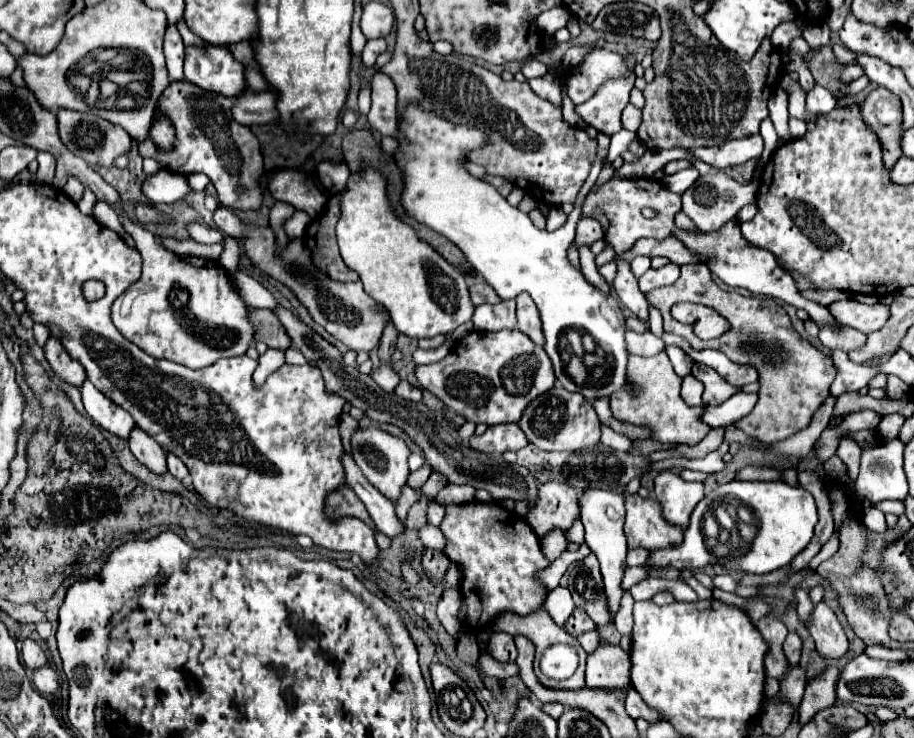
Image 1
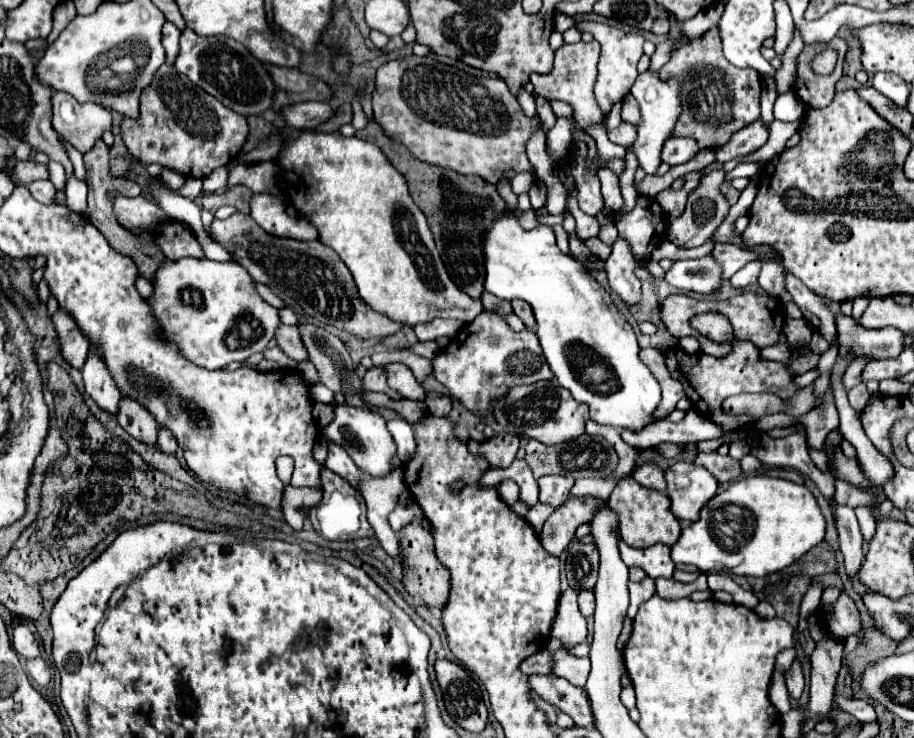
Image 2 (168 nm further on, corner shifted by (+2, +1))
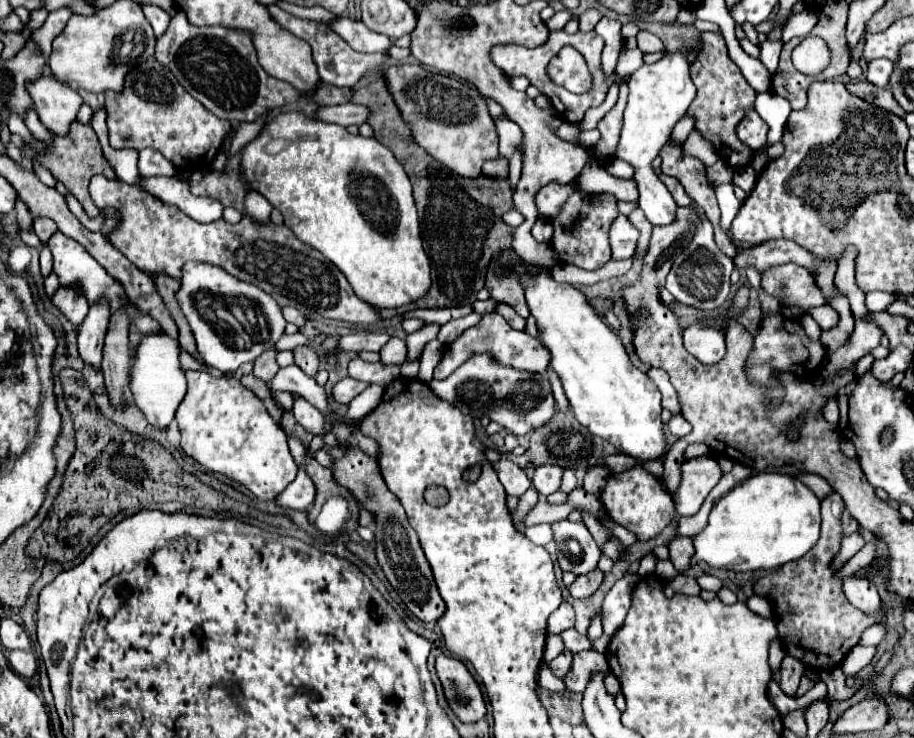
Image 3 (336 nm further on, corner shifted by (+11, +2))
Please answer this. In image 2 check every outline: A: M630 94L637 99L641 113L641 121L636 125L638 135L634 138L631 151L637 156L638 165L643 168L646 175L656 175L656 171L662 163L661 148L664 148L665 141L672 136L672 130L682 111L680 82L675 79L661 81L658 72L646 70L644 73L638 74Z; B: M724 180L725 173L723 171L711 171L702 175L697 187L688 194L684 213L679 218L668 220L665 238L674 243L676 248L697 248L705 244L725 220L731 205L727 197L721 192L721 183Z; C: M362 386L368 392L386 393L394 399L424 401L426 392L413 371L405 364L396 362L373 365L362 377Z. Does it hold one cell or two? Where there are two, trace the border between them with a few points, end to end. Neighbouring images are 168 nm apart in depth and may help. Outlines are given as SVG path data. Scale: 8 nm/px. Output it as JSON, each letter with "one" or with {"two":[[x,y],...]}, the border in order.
{"A":"one","B":"one","C":{"two":[[385,365],[386,381],[400,397]]}}

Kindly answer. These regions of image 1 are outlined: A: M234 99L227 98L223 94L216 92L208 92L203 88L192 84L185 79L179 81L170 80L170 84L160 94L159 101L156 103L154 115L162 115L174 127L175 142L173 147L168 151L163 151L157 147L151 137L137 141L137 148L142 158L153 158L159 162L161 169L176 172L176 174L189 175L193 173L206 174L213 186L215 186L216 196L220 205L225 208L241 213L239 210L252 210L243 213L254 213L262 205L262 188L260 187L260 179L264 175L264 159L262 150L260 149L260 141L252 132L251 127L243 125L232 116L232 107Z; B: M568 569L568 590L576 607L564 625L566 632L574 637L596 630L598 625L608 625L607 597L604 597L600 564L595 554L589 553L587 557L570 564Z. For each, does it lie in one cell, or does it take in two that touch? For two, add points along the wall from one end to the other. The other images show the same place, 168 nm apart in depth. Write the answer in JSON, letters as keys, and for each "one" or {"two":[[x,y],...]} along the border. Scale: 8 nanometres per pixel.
{"A":"one","B":{"two":[[576,607],[581,607],[597,625]]}}

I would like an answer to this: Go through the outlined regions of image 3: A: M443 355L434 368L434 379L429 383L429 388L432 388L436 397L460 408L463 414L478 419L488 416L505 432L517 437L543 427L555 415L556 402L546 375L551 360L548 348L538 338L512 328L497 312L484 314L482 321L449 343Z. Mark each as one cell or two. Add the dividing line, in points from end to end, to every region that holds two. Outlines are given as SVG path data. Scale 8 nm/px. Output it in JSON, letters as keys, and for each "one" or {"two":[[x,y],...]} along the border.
{"A":{"two":[[545,374],[504,365],[487,352],[482,352],[466,359],[446,377],[434,379]]}}

